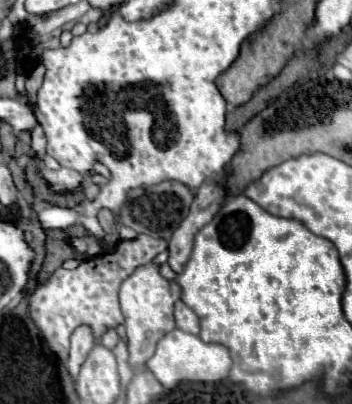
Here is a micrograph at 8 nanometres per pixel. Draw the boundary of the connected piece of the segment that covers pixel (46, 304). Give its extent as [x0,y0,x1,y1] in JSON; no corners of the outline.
[30,235,168,363]

